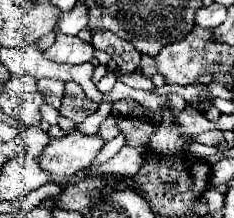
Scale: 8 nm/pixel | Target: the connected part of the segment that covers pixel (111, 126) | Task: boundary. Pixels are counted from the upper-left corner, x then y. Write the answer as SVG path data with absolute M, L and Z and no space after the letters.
M112 107L112 111L110 111L110 117L105 119L100 125L98 135L104 140L104 142L109 142L108 139L111 141L112 133L118 133L118 131L120 131L118 126L112 120L114 115L120 115L120 113L118 113L118 111Z

